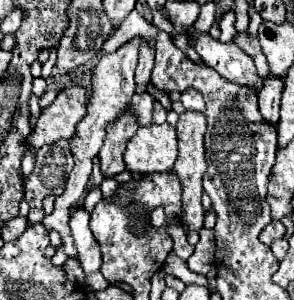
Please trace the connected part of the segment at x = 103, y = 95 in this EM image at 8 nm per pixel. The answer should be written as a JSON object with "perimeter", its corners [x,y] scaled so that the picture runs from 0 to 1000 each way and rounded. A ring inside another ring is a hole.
{"perimeter":[[[449,130],[435,137],[429,150],[415,150],[401,170],[388,177],[367,177],[367,183],[347,183],[347,197],[333,203],[333,217],[320,223],[320,243],[313,243],[313,317],[306,317],[306,337],[299,337],[299,377],[293,390],[259,417],[259,450],[245,463],[245,523],[252,523],[252,563],[231,590],[231,610],[224,610],[224,630],[204,657],[190,657],[190,690],[184,690],[184,710],[150,723],[150,757],[156,770],[170,763],[190,763],[204,777],[204,790],[218,797],[218,823],[224,823],[224,843],[231,857],[245,863],[265,863],[265,843],[259,843],[259,823],[245,810],[245,790],[238,790],[238,763],[231,763],[231,723],[238,723],[238,690],[252,677],[265,677],[293,637],[293,610],[299,610],[299,590],[313,577],[313,523],[333,517],[340,490],[347,490],[347,470],[354,470],[354,450],[361,450],[361,417],[395,403],[395,390],[415,383],[415,370],[429,363],[429,350],[442,343],[449,317],[463,310],[463,270],[456,270],[456,230],[469,217],[469,157],[476,157],[476,137],[483,130]]]}

